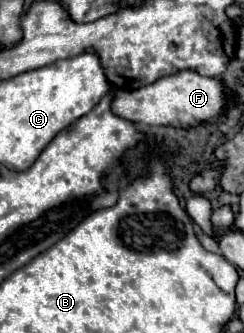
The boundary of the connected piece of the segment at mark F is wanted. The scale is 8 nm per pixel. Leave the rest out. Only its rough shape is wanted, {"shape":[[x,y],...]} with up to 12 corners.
{"shape":[[194,71],[112,89],[114,115],[196,127],[220,121],[222,83]]}

